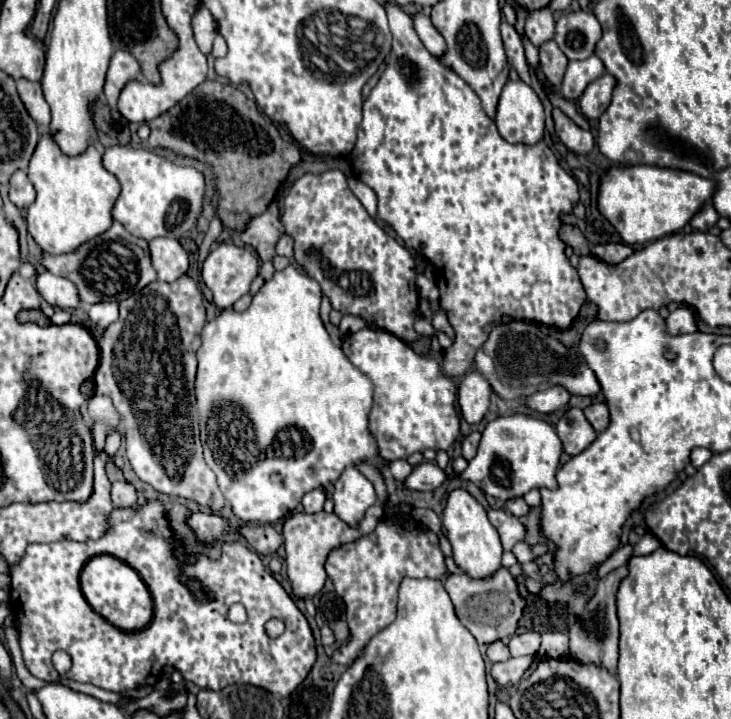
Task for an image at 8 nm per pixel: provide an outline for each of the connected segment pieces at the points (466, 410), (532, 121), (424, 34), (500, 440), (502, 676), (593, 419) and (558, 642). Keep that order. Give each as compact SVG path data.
M478 370L468 372L458 388L458 404L460 404L462 418L468 424L478 424L490 406L492 394L494 390L490 382Z
M508 80L494 118L498 132L510 144L536 144L544 136L544 108L538 94L522 80Z
M416 14L414 16L414 28L422 40L422 44L426 46L426 50L436 56L442 58L446 54L446 40L442 38L442 34L432 26L430 18L424 14Z
M526 414L496 418L482 432L478 454L472 458L462 478L476 484L484 494L506 502L524 496L532 488L554 490L558 486L556 470L560 464L560 456L562 442L552 430L552 426L544 420Z
M532 656L508 658L506 662L498 662L492 666L492 678L496 680L498 686L504 686L504 688L516 686L532 662L534 662Z
M602 402L588 406L588 408L584 410L584 416L586 416L586 420L592 424L592 428L594 428L596 432L604 432L604 430L608 428L608 424L610 424L608 408L606 408L606 404L602 404Z
M544 632L542 646L538 650L542 658L564 658L568 656L568 636L562 632Z

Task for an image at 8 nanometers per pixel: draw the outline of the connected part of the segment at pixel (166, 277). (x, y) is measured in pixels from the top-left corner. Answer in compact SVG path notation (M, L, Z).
M154 238L150 242L150 254L158 280L162 282L174 282L188 272L188 254L178 240Z

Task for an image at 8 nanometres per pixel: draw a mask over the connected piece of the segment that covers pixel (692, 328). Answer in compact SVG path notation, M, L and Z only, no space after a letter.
M680 306L674 312L670 312L670 316L666 318L666 326L670 334L684 334L684 332L696 332L696 316L692 312L692 308L688 306Z

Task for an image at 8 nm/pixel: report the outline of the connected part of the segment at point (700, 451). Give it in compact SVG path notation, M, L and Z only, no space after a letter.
M694 448L690 452L690 462L694 468L700 468L702 464L706 464L710 460L710 456L712 456L712 452L708 448Z

